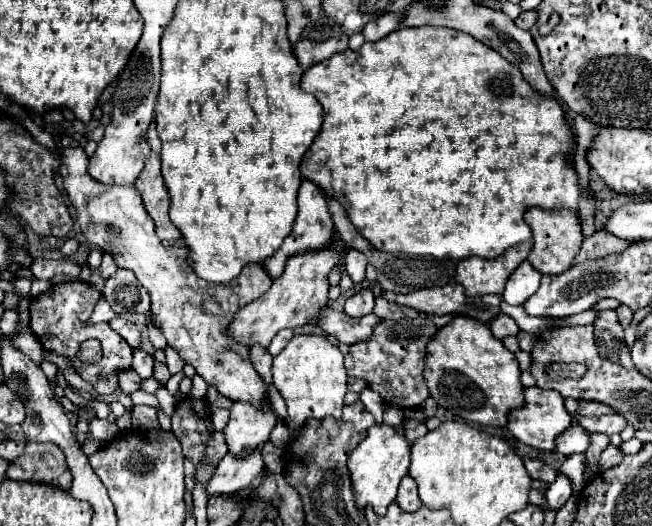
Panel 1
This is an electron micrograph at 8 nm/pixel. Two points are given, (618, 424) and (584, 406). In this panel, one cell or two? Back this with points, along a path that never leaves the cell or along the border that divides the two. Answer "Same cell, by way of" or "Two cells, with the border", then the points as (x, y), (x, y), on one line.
Two cells, with the border (577, 413), (588, 416), (603, 416), (606, 414), (615, 413)

